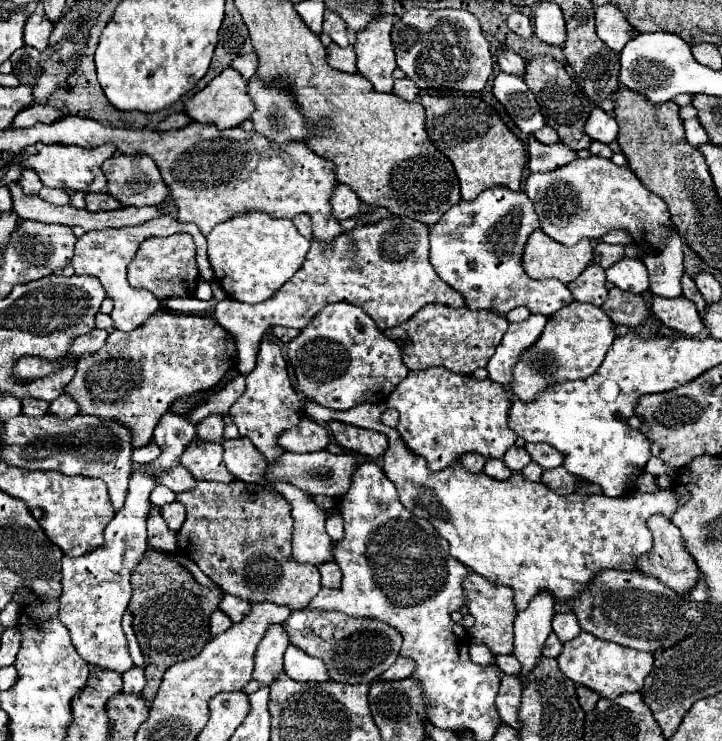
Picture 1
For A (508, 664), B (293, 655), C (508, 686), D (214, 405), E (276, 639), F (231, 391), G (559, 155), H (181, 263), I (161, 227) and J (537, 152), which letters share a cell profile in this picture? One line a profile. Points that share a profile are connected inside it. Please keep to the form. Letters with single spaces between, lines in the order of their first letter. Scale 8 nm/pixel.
A
B
C
D F
E
G J
H
I

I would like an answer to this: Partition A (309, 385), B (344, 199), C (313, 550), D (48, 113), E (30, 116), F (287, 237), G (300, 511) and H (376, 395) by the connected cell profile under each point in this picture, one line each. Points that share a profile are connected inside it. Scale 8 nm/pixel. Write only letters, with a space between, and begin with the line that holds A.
A H
B
C G
D E
F

